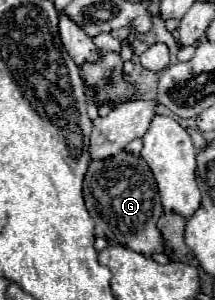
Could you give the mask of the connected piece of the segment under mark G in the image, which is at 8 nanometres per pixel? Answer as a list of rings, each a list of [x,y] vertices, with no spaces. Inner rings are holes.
[[[120,152],[108,160],[94,160],[84,178],[86,208],[96,222],[96,236],[104,236],[112,246],[124,246],[134,252],[152,254],[164,248],[156,222],[162,216],[162,204],[156,180],[140,156]]]

